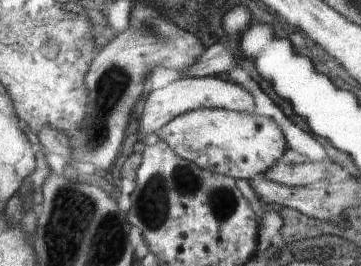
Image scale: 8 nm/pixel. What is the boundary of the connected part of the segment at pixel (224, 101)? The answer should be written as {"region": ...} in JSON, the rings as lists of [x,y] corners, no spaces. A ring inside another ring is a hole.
{"region":[[[216,77],[181,78],[168,82],[163,84],[161,88],[152,90],[146,101],[144,101],[144,105],[143,115],[139,122],[140,134],[156,133],[176,116],[202,108],[220,108],[251,114],[256,113],[255,101],[248,93],[245,93],[234,82]]]}

